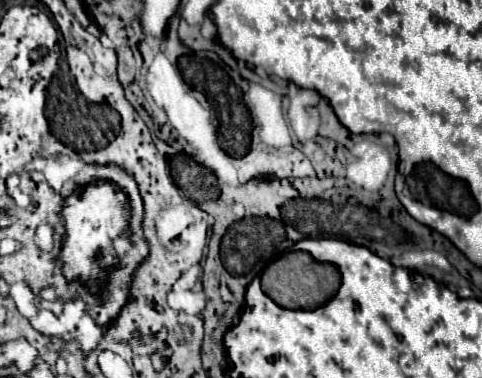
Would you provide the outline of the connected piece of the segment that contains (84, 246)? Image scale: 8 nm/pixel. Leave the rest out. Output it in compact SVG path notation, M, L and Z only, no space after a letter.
M92 180L78 194L70 194L62 202L60 222L64 226L66 238L56 256L58 270L68 282L80 280L86 288L102 292L108 284L110 270L118 264L118 254L114 250L114 240L130 238L130 200L128 194L110 180Z

